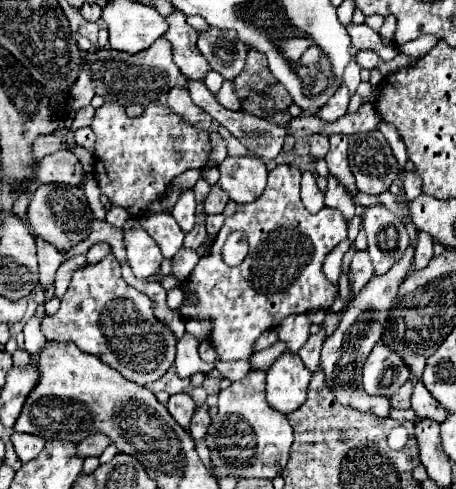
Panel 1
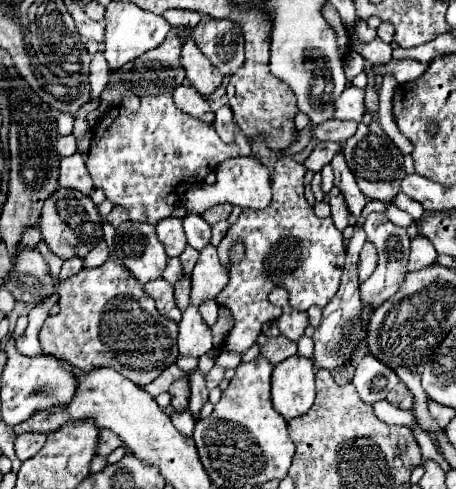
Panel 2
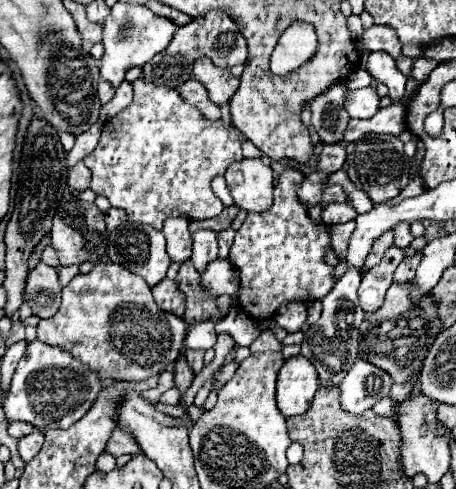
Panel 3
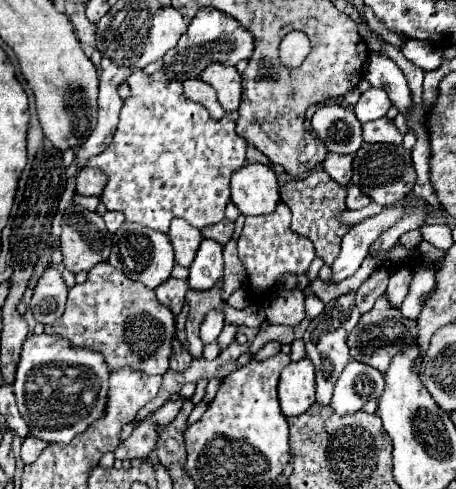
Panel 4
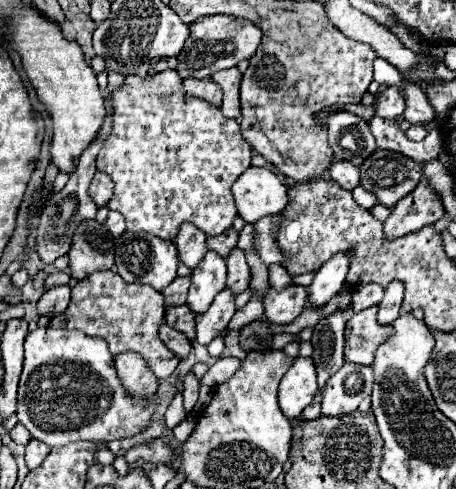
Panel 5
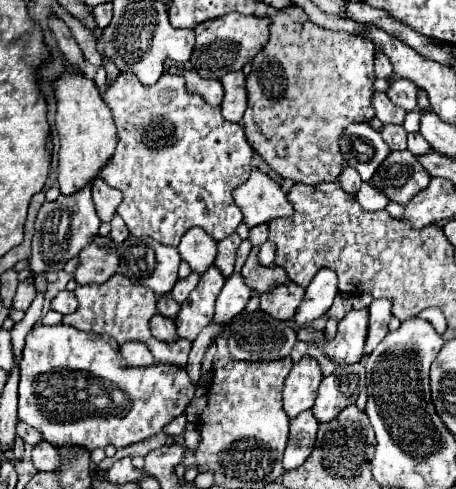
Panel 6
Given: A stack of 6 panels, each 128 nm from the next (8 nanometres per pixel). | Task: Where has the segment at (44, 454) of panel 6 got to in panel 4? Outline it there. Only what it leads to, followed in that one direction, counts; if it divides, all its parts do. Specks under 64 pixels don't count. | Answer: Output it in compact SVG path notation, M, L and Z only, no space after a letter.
M26 436L22 440L22 460L24 460L24 464L32 464L42 454L44 448L46 448L46 442L42 442L40 438L34 438L34 436Z

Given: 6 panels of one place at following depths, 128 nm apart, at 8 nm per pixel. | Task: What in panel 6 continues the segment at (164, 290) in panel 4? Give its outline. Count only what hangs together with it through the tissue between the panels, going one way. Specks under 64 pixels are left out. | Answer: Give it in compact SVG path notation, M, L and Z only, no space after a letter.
M192 272L188 278L180 278L176 284L174 284L174 288L172 288L172 298L178 302L178 304L182 304L186 298L188 298L188 294L192 292L192 288L198 284L198 278L200 278L200 274L196 274L196 272Z

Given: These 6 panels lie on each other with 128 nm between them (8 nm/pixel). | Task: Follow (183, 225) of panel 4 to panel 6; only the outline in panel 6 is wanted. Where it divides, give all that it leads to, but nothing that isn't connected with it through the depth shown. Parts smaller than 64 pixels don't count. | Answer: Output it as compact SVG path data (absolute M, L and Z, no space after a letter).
M194 226L184 234L178 252L182 260L190 264L192 272L202 274L216 258L216 240L210 238L202 228Z

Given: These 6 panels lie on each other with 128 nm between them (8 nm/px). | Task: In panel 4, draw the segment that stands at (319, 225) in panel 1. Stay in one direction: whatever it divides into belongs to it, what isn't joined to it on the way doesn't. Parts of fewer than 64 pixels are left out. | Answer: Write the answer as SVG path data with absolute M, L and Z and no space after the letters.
M284 202L276 204L276 210L266 216L248 216L244 230L238 238L238 254L248 272L250 294L260 302L268 300L274 286L280 286L286 274L308 276L308 268L316 258L316 250L306 236L292 232L290 228L290 208Z

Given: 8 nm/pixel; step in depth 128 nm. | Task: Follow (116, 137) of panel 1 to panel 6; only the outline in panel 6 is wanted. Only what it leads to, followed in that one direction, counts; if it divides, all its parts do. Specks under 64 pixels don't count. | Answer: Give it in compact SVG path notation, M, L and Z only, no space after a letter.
M122 72L102 94L102 100L112 110L118 128L118 144L100 176L106 184L124 194L116 212L126 222L130 234L150 236L168 246L178 246L192 226L204 228L214 240L230 236L242 222L242 212L232 200L232 190L248 180L254 154L252 146L246 142L244 128L222 120L220 108L206 104L198 94L190 94L184 78L168 72L152 86L140 84L132 72Z

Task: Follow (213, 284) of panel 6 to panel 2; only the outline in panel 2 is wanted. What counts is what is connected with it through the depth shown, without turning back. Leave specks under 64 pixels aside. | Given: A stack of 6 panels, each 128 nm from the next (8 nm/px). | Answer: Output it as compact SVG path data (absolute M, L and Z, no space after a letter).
M186 214L182 218L182 224L184 224L184 232L186 232L186 238L188 238L188 244L196 250L202 250L208 242L210 242L210 224L204 222L200 216L196 214Z

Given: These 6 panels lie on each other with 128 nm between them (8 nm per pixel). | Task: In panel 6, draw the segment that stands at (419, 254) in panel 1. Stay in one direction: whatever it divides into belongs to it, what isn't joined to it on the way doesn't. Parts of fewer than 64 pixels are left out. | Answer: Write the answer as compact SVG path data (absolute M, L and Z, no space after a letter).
M374 300L368 308L370 312L370 326L368 326L368 340L364 354L370 354L378 342L386 336L388 332L388 322L392 318L392 302L390 300Z

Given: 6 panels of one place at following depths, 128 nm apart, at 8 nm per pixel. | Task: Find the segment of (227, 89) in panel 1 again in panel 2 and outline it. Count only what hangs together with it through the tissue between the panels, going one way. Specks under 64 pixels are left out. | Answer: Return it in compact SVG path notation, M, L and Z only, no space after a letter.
M224 104L222 108L216 110L216 120L214 120L214 128L216 132L220 134L222 140L228 140L232 142L234 140L234 116L232 116L232 110L228 104Z

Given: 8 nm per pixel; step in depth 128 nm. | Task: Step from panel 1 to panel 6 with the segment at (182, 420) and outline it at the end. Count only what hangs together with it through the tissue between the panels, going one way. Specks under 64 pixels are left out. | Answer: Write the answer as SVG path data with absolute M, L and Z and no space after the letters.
M158 312L150 320L150 330L152 330L152 336L162 340L162 342L176 342L176 340L180 340L180 336L176 336L176 324L172 320L164 318Z

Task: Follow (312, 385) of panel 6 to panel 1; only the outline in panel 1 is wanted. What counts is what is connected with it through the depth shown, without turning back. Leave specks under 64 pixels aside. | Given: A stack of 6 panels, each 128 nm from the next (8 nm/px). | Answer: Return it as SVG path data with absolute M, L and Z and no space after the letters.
M284 352L266 370L268 404L278 412L294 412L306 400L310 376L310 370L304 366L298 354Z

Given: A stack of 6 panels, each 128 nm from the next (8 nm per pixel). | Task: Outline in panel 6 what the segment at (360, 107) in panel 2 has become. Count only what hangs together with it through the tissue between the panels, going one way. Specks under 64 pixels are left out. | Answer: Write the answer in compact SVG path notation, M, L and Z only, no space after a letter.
M400 78L388 88L386 96L392 100L394 106L398 106L406 112L412 112L416 108L416 92L418 92L418 86L414 82Z

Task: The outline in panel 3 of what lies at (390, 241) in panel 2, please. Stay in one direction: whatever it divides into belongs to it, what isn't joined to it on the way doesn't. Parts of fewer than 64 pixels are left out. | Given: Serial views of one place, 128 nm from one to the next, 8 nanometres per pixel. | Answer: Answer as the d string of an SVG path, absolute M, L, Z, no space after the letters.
M392 244L378 266L362 274L362 284L358 288L358 300L364 312L376 312L384 304L384 296L392 286L394 270L404 260L404 250Z

